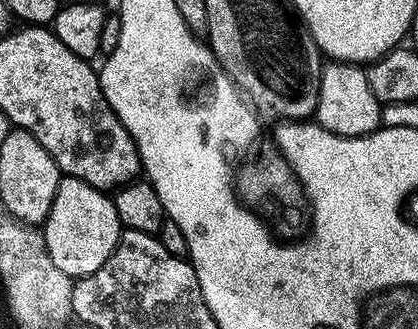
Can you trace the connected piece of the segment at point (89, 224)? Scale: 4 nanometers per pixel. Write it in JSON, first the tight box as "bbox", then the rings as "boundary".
{"bbox":[43,176,123,279],"boundary":[[[62,176],[49,218],[43,222],[43,232],[55,267],[76,279],[99,271],[107,263],[121,240],[123,226],[112,196],[79,179]]]}

